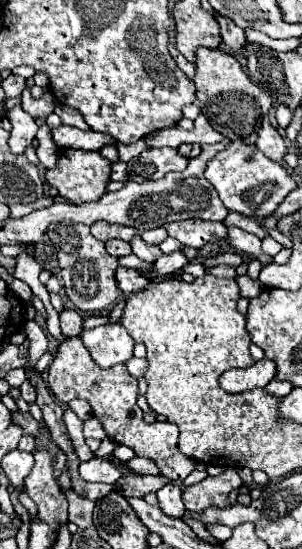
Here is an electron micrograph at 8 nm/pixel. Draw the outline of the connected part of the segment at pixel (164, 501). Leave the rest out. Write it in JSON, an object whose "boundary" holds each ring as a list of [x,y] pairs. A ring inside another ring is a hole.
{"boundary":[[[167,483],[163,489],[157,491],[157,501],[161,513],[165,513],[171,519],[181,519],[183,517],[183,503],[181,503],[181,489],[173,483]]]}

